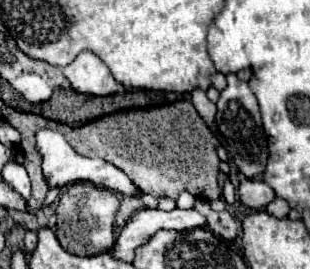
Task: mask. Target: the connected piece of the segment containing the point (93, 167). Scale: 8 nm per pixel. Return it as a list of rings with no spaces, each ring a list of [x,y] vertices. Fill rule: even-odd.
[[[51,129],[37,131],[37,149],[39,149],[41,157],[43,157],[43,173],[45,173],[51,187],[55,187],[55,185],[65,187],[65,185],[77,183],[77,181],[91,181],[93,185],[111,189],[111,191],[121,193],[125,197],[141,197],[143,195],[141,189],[121,169],[117,169],[115,165],[111,165],[105,159],[89,159],[89,157],[77,155],[73,151],[73,147],[57,131],[51,131]]]

